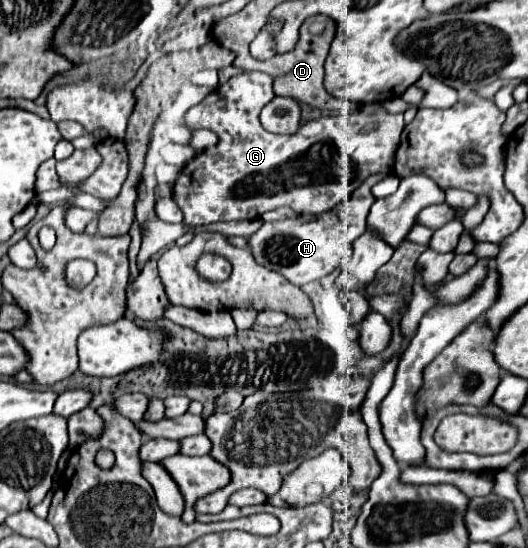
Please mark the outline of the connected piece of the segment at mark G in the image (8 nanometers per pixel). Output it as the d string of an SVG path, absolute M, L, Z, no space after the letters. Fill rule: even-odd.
M243 72L233 76L227 84L215 88L203 102L193 106L185 114L185 124L191 130L209 128L219 136L219 144L213 150L197 154L179 174L173 186L173 198L183 210L183 224L207 226L213 222L229 220L257 220L261 214L287 206L299 214L323 214L349 200L353 188L359 188L363 180L379 170L393 170L395 152L399 148L403 132L403 114L387 112L379 102L363 104L357 112L347 116L321 116L299 126L295 134L271 134L259 122L261 108L273 98L271 78L263 72Z

